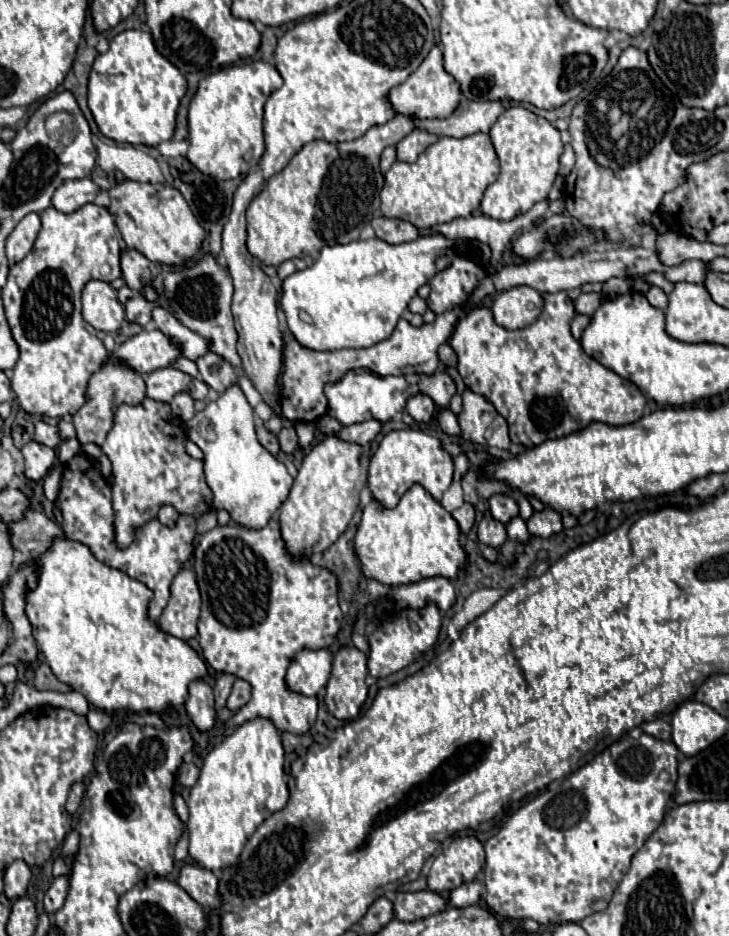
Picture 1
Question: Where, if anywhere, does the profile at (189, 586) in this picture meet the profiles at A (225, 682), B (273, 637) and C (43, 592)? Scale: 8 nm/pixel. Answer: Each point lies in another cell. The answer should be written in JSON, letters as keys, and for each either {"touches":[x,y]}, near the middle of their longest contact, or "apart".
{"A":"apart","B":{"touches":[199,597]},"C":{"touches":[168,633]}}

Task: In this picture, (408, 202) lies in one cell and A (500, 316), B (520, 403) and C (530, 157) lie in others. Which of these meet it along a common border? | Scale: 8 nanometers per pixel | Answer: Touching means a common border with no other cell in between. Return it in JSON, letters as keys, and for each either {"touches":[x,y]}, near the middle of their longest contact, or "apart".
{"A":"apart","B":"apart","C":{"touches":[497,175]}}

